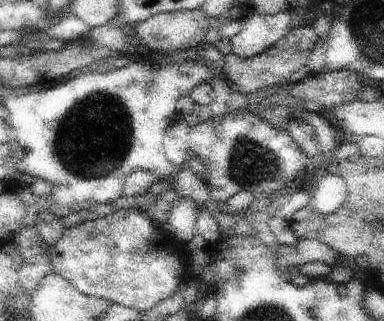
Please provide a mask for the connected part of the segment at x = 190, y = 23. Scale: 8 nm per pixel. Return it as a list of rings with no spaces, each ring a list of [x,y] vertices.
[[[204,9],[191,11],[172,11],[158,13],[148,20],[137,24],[132,30],[138,33],[140,40],[150,48],[150,50],[160,50],[160,52],[172,52],[172,50],[188,50],[207,44],[210,17]]]

